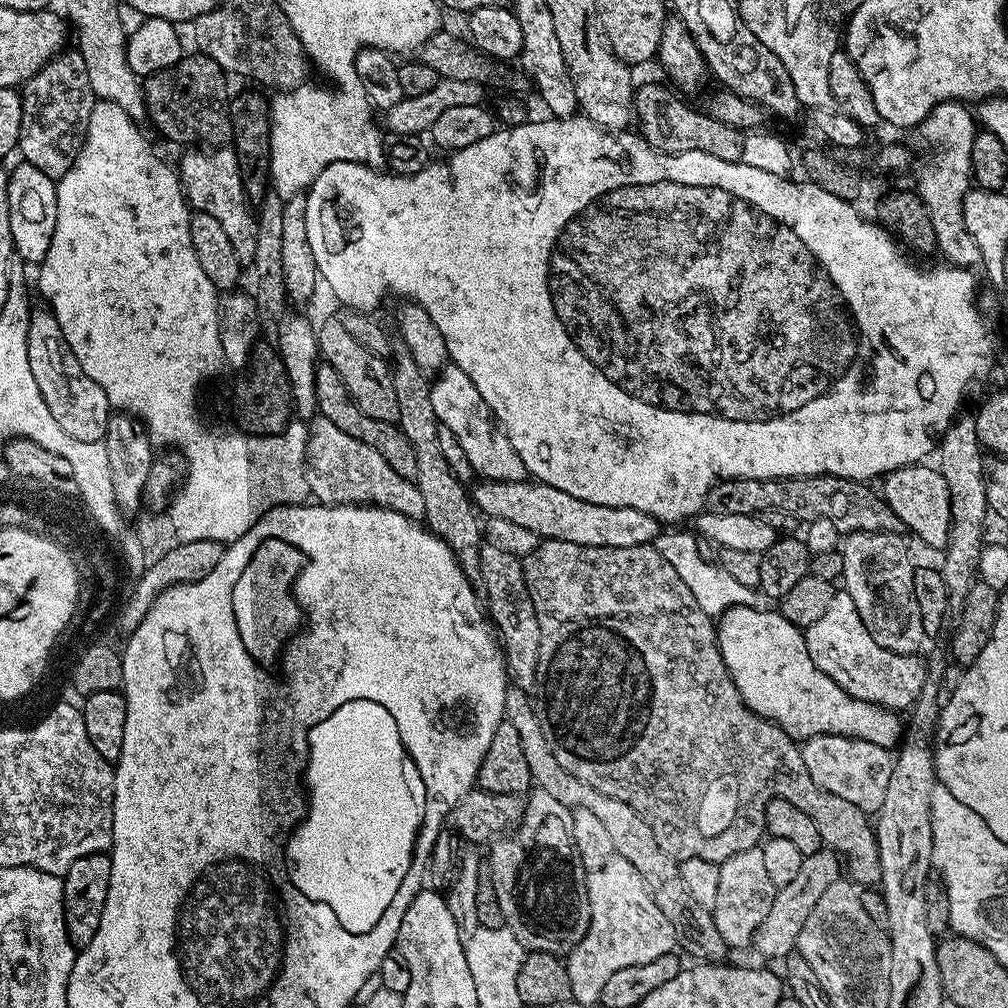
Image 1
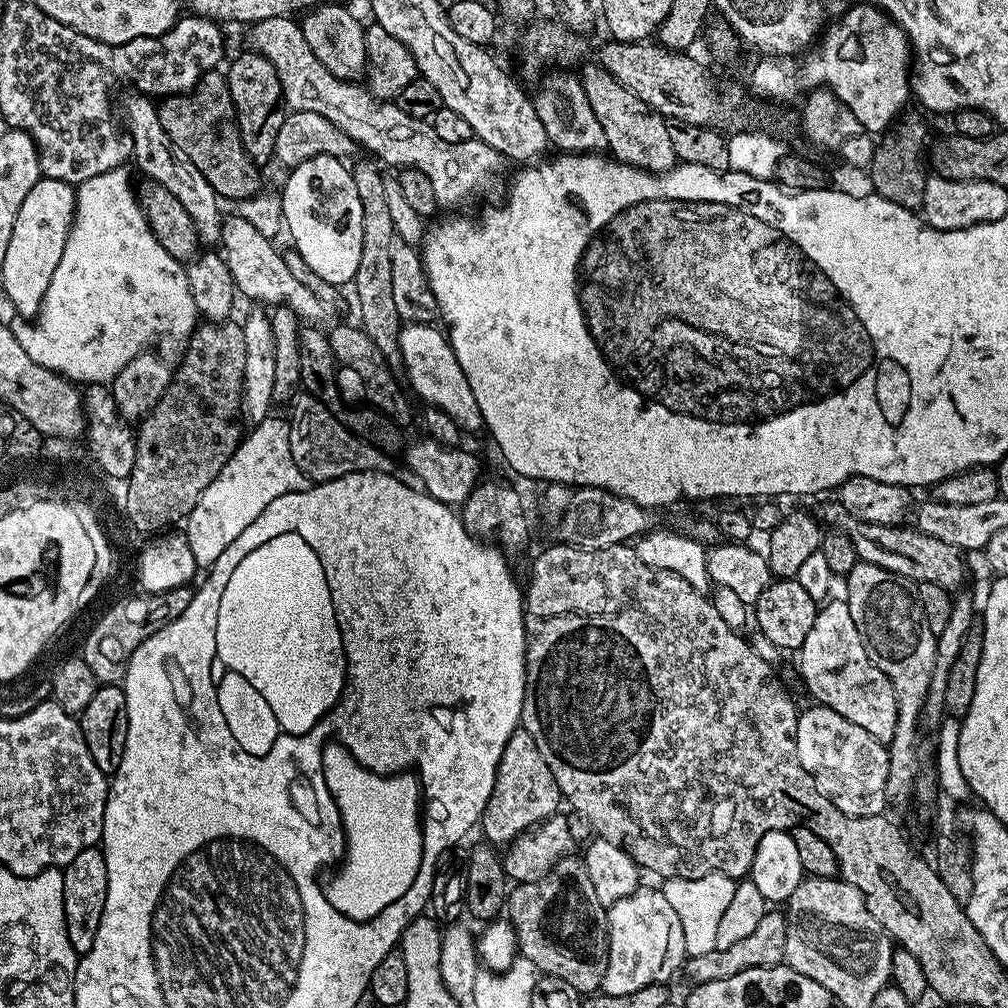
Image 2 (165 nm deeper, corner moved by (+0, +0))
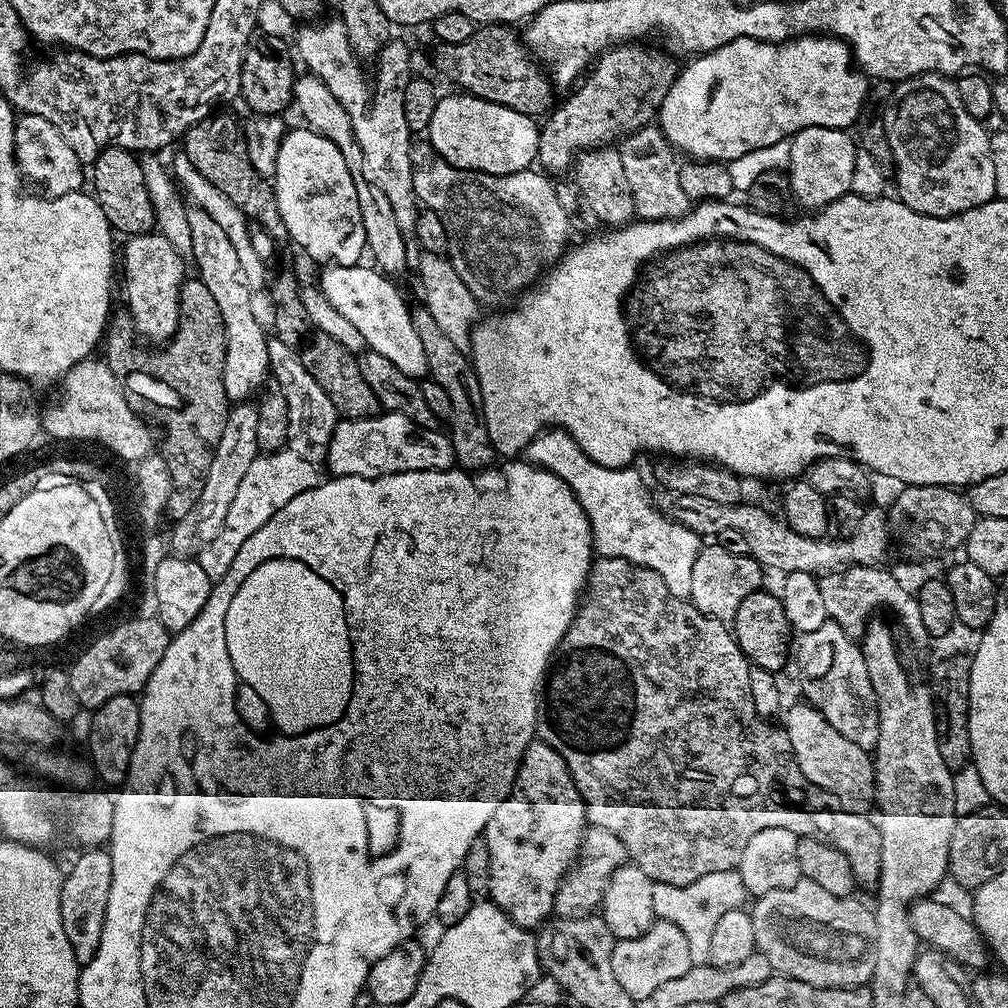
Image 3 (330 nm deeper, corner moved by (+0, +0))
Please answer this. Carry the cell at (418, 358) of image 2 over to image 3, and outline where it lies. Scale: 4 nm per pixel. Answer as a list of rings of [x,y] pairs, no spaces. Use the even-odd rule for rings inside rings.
[[[363,263],[325,267],[318,287],[330,304],[358,329],[371,351],[382,354],[382,358],[390,358],[402,374],[413,378],[427,377],[426,350],[422,350],[422,338],[418,338],[418,330],[414,330],[409,305],[404,305],[399,290],[389,277],[375,267],[364,267]]]

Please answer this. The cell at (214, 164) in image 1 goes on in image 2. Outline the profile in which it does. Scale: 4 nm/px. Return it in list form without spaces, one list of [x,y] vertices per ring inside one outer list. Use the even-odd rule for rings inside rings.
[[[232,216],[223,221],[220,226],[220,239],[224,244],[223,258],[233,276],[236,291],[241,297],[249,296],[252,300],[261,300],[271,306],[285,306],[294,310],[304,322],[320,322],[326,312],[326,305],[318,300],[309,287],[290,274],[281,249],[276,249],[250,221],[244,216]]]

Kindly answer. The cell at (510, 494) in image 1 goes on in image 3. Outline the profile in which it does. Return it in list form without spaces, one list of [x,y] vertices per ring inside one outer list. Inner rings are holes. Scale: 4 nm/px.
[[[381,411],[378,416],[361,420],[337,419],[326,468],[332,476],[378,478],[399,472],[446,472],[455,464],[452,437],[447,431],[418,426],[418,422],[397,412]]]

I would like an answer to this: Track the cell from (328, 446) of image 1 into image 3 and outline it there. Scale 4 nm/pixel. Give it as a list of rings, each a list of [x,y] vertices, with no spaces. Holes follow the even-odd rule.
[[[275,338],[269,339],[268,366],[271,377],[276,378],[275,387],[283,391],[290,410],[290,434],[287,447],[294,454],[306,458],[306,462],[317,466],[323,465],[328,459],[330,438],[334,434],[338,419],[334,402],[330,402],[326,390],[322,390],[322,386],[314,382],[314,374],[310,374],[310,370],[302,366],[302,358],[298,358],[298,354],[294,354],[294,350],[286,346],[286,342]]]

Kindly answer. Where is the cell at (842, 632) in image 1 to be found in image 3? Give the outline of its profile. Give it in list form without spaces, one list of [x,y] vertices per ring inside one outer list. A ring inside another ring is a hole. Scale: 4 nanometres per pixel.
[[[831,622],[818,626],[818,630],[803,633],[799,640],[800,653],[796,660],[800,663],[800,680],[804,683],[803,699],[819,710],[838,734],[845,735],[858,746],[875,749],[880,729],[878,700],[861,645],[847,636],[842,626]]]

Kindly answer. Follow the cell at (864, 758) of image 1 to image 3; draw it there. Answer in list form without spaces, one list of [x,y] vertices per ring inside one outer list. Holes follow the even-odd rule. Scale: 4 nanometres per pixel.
[[[789,703],[782,716],[782,727],[790,738],[798,770],[802,770],[814,786],[827,792],[839,807],[848,812],[871,813],[876,802],[876,766],[869,749],[838,734],[838,730],[834,730],[834,726],[830,726],[824,715],[811,704],[799,703]]]

